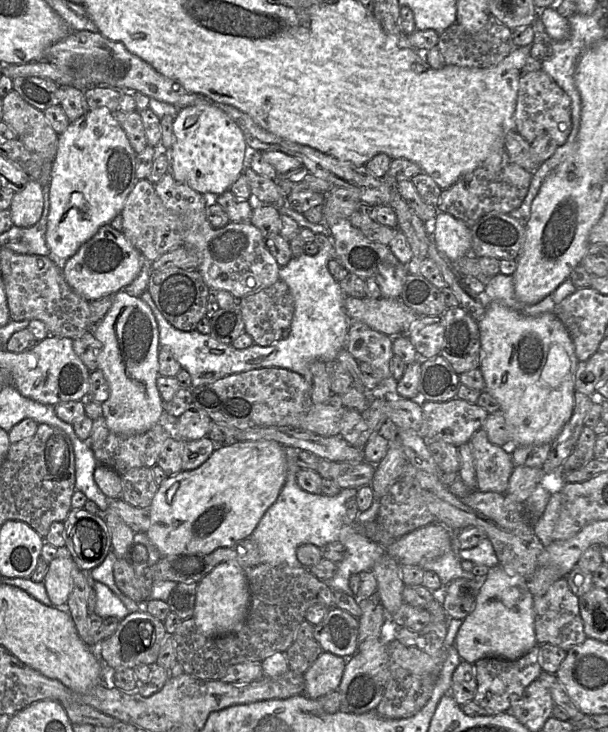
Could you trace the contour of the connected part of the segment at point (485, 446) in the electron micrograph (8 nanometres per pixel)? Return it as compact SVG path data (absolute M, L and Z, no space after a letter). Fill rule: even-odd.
M480 429L469 441L477 477L477 491L505 494L514 469L511 453L492 444Z

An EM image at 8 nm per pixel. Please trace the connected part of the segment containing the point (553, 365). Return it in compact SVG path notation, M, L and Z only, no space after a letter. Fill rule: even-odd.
M499 302L488 303L483 317L478 321L478 325L481 343L479 368L483 374L486 391L500 403L501 411L503 412L508 425L512 444L516 446L551 444L570 420L575 403L575 377L579 360L575 355L574 345L566 328L557 318L555 313L530 317L509 309Z

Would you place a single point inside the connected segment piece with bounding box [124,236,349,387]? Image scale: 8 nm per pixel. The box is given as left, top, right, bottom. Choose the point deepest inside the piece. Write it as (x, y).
(318, 331)

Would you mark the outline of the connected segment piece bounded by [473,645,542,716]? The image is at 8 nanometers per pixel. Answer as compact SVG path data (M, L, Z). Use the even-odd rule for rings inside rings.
M536 645L524 656L514 661L483 658L473 665L476 670L477 692L473 702L485 710L485 716L497 716L507 712L523 695L524 690L541 674L538 659L539 646Z

